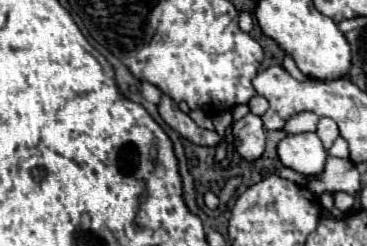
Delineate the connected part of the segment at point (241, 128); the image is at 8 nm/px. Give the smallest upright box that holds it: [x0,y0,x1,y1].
[232,113,266,161]

